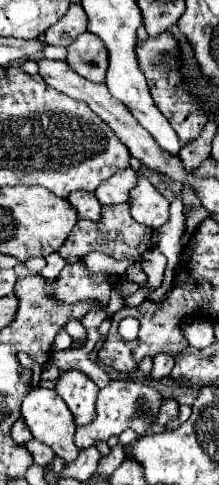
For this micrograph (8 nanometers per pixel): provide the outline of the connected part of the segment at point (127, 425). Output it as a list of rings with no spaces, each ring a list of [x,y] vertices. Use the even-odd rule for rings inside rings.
[[[112,379],[106,387],[98,391],[98,399],[96,399],[98,417],[90,425],[76,429],[76,447],[86,449],[94,445],[94,441],[108,441],[112,435],[120,435],[126,429],[134,429],[138,435],[142,435],[150,425],[154,425],[160,405],[162,405],[162,397],[154,387]]]

